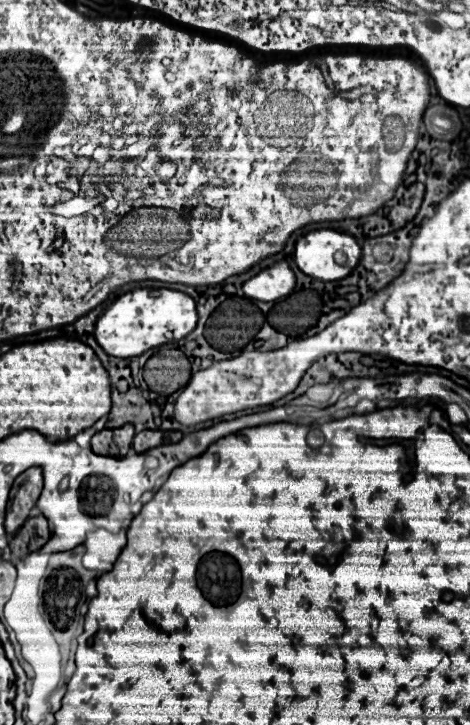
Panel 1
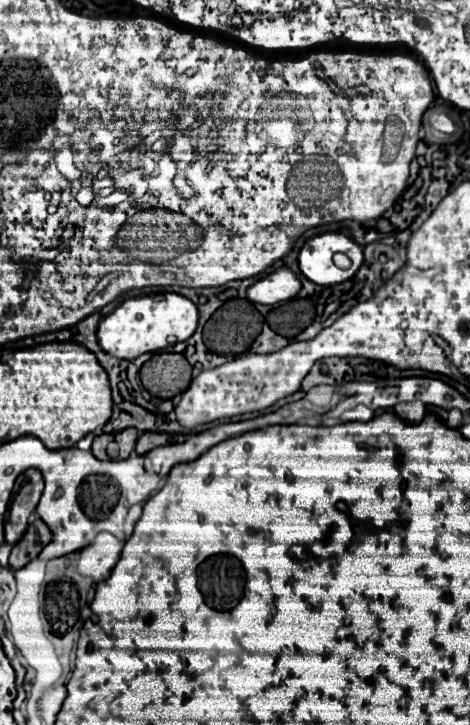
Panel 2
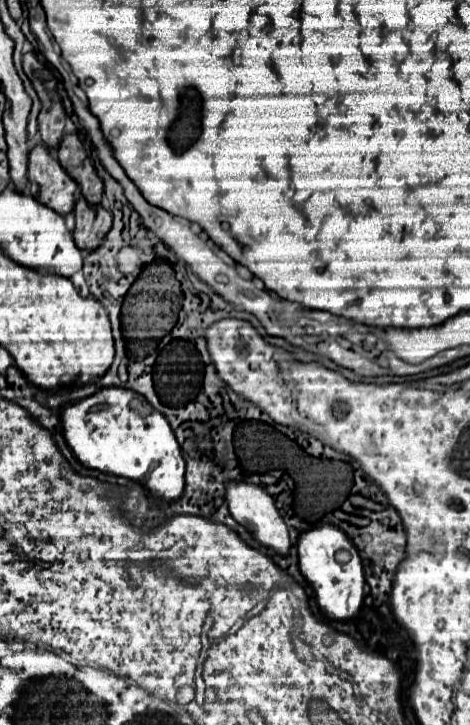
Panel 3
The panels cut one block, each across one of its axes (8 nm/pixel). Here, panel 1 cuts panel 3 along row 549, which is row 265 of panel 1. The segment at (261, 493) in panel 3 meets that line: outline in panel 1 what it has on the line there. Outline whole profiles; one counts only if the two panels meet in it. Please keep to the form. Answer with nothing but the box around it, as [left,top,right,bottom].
[242,260,294,302]

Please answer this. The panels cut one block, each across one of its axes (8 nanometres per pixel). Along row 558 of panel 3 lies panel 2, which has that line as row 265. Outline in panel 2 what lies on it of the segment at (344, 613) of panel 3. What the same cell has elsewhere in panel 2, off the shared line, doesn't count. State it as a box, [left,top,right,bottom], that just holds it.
[298,234,364,284]

